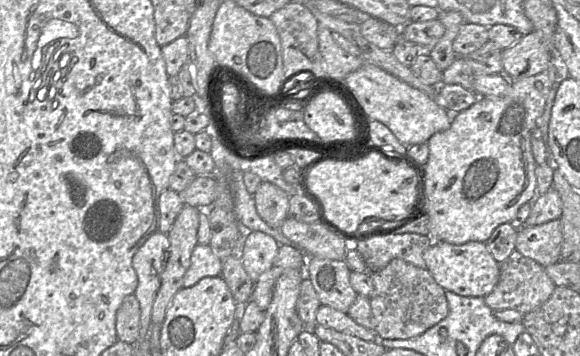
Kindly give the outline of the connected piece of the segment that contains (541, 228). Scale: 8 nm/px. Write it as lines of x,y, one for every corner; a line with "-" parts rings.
555,219
518,230
515,249
544,268
560,261
563,241
562,224

